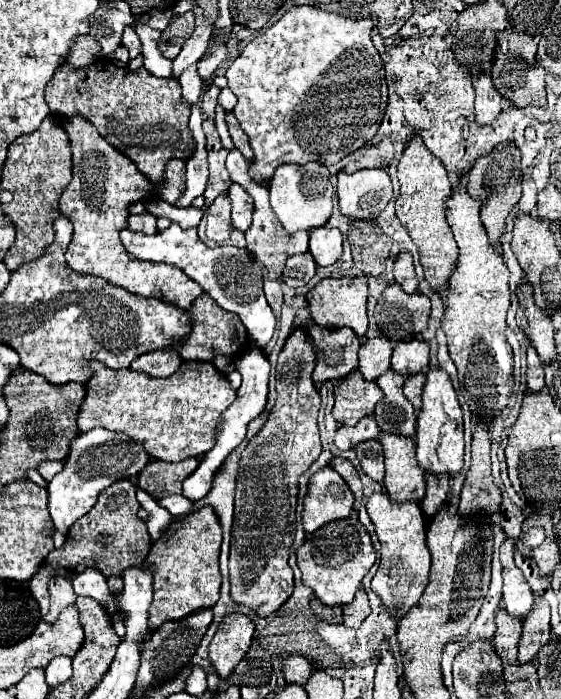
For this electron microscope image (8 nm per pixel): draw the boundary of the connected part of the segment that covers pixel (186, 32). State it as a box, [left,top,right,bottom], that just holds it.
[158,13,194,59]

